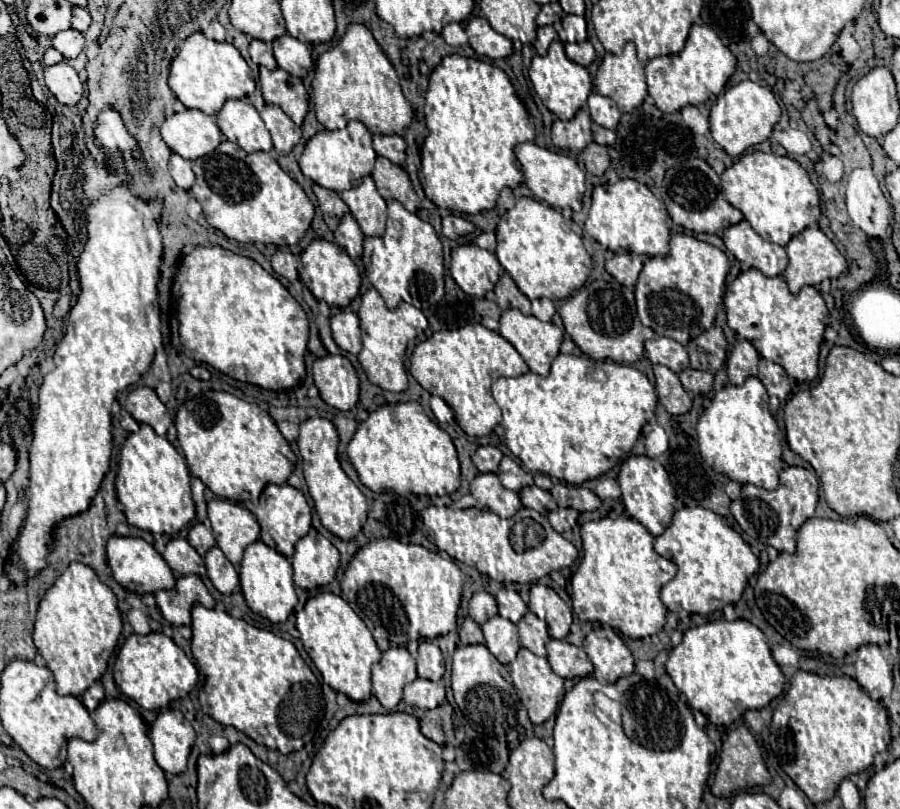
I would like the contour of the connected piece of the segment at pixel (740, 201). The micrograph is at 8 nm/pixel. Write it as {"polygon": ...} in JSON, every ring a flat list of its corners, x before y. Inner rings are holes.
{"polygon":[[759,150,745,152,733,166,729,166,721,176,725,200,743,212,751,228,767,242,787,246,787,242,817,224,821,216,819,190,811,184,807,172,799,162,787,156,765,154]]}

